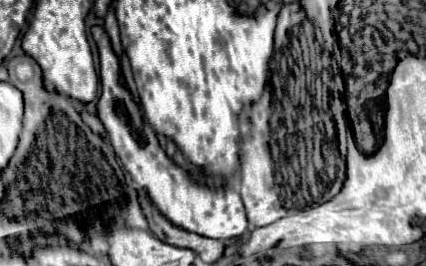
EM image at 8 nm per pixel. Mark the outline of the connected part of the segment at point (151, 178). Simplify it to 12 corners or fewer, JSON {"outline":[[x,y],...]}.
{"outline":[[101,25],[101,119],[115,155],[177,227],[245,233],[237,191],[189,179],[159,145]]}

